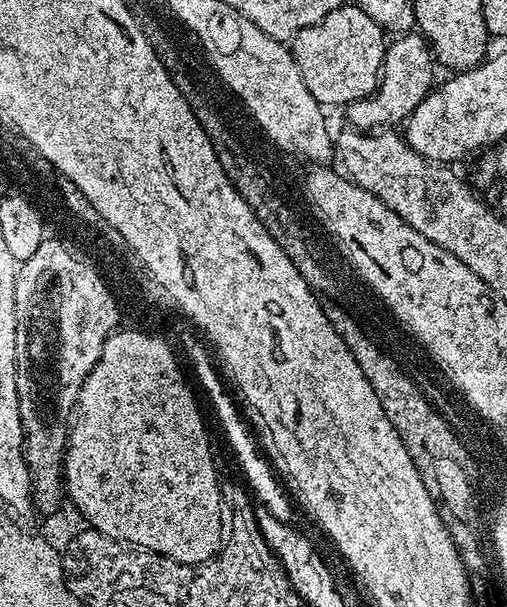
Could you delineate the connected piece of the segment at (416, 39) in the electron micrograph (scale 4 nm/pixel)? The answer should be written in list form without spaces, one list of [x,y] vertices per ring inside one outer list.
[[[408,34],[395,40],[398,41],[393,45],[391,43],[385,51],[384,71],[381,73],[381,84],[375,96],[345,105],[344,112],[349,122],[356,127],[353,129],[357,131],[370,132],[405,121],[435,87],[436,60],[423,35]]]

